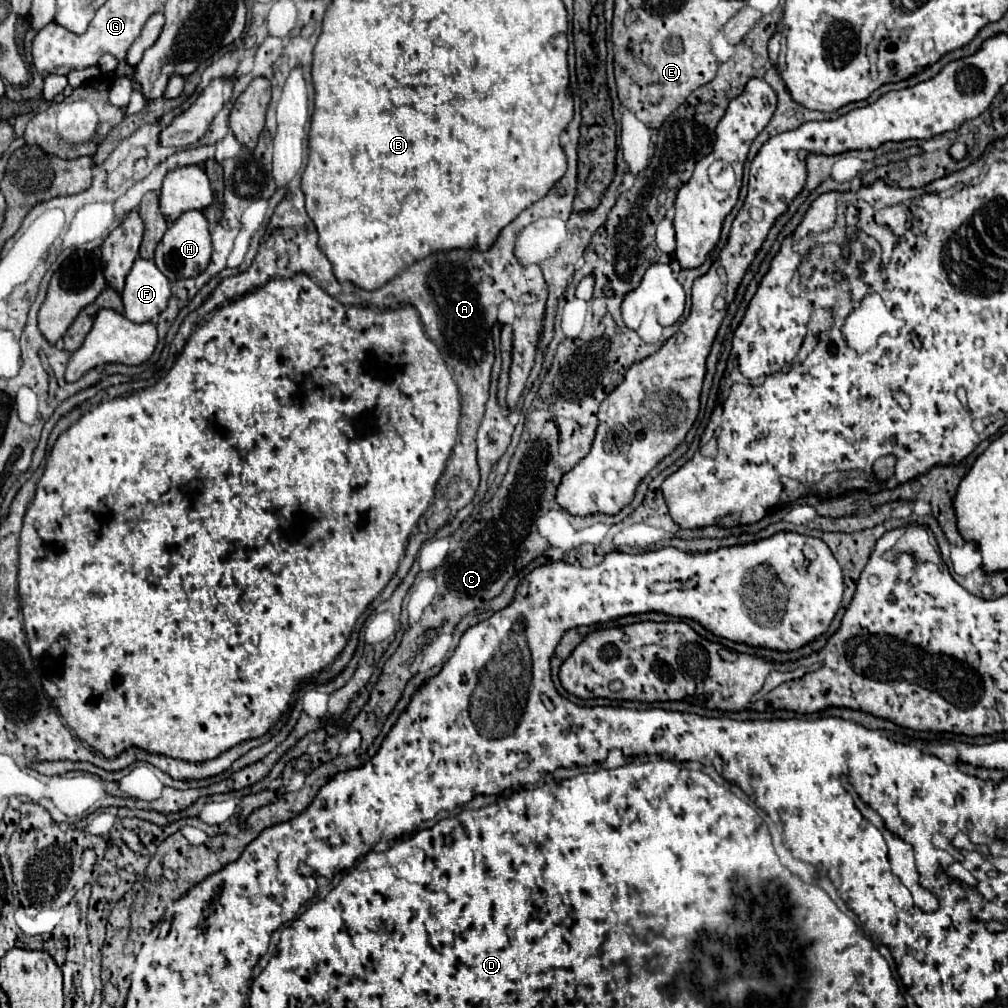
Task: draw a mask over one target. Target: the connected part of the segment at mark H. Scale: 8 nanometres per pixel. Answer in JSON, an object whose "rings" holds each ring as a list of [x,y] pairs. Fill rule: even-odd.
{"rings":[[[190,210],[168,228],[162,242],[156,248],[154,264],[158,266],[158,270],[162,270],[162,274],[166,274],[170,282],[176,282],[182,278],[194,278],[202,274],[210,262],[210,256],[212,256],[212,242],[208,232],[208,220],[204,218],[202,212]]]}

